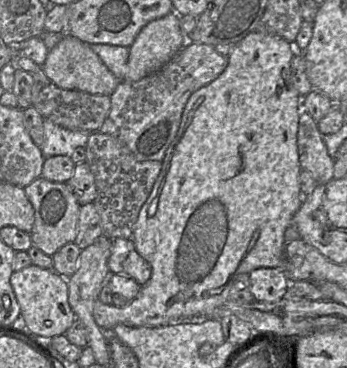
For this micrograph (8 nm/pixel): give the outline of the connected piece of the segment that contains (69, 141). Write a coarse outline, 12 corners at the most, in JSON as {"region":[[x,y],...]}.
{"region":[[44,119],[45,159],[71,157],[86,147],[90,132],[73,131]]}

